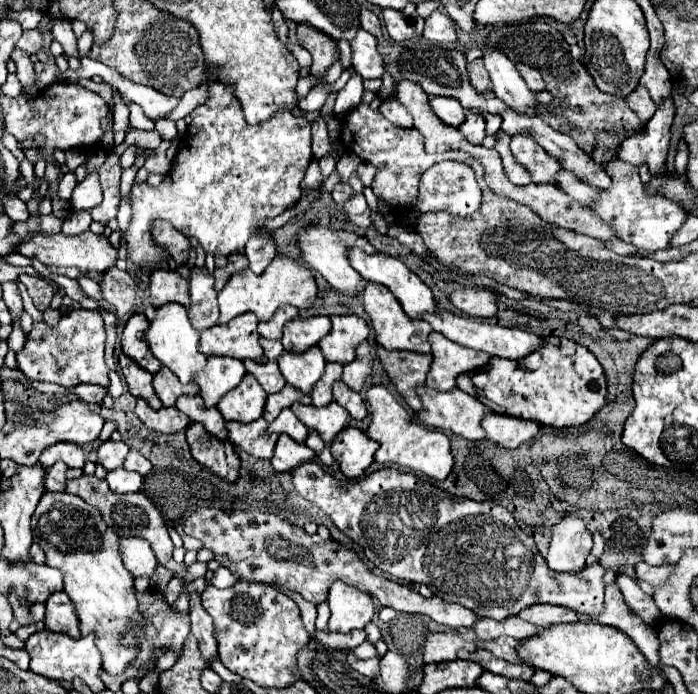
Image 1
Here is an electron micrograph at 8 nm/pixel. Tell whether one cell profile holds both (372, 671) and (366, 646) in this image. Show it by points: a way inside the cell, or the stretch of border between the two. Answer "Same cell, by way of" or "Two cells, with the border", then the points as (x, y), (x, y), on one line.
Two cells, with the border (352, 652), (353, 655), (355, 655), (355, 657), (357, 657), (358, 659), (363, 659), (364, 661), (366, 659), (372, 659), (372, 657), (378, 656)

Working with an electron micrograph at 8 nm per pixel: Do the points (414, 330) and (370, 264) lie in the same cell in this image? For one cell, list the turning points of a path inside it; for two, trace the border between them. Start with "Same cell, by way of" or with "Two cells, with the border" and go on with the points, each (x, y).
Two cells, with the border (365, 282), (385, 285), (400, 302), (404, 313), (409, 318), (423, 320)

